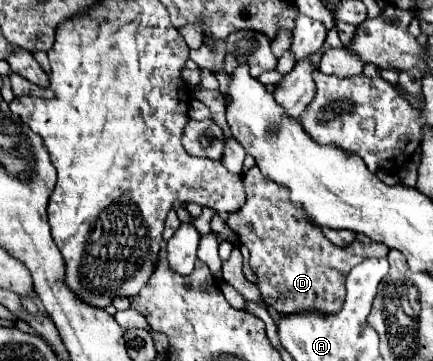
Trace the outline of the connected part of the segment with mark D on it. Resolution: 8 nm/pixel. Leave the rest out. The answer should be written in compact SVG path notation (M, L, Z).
M256 166L244 174L244 186L248 200L236 214L228 216L228 226L250 250L248 266L258 278L256 286L264 304L280 314L300 310L338 312L344 302L346 274L368 256L380 258L388 254L384 244L376 244L374 240L368 240L368 236L358 234L354 242L344 248L332 246L322 230L308 220L304 210L288 200L288 190L268 180Z

